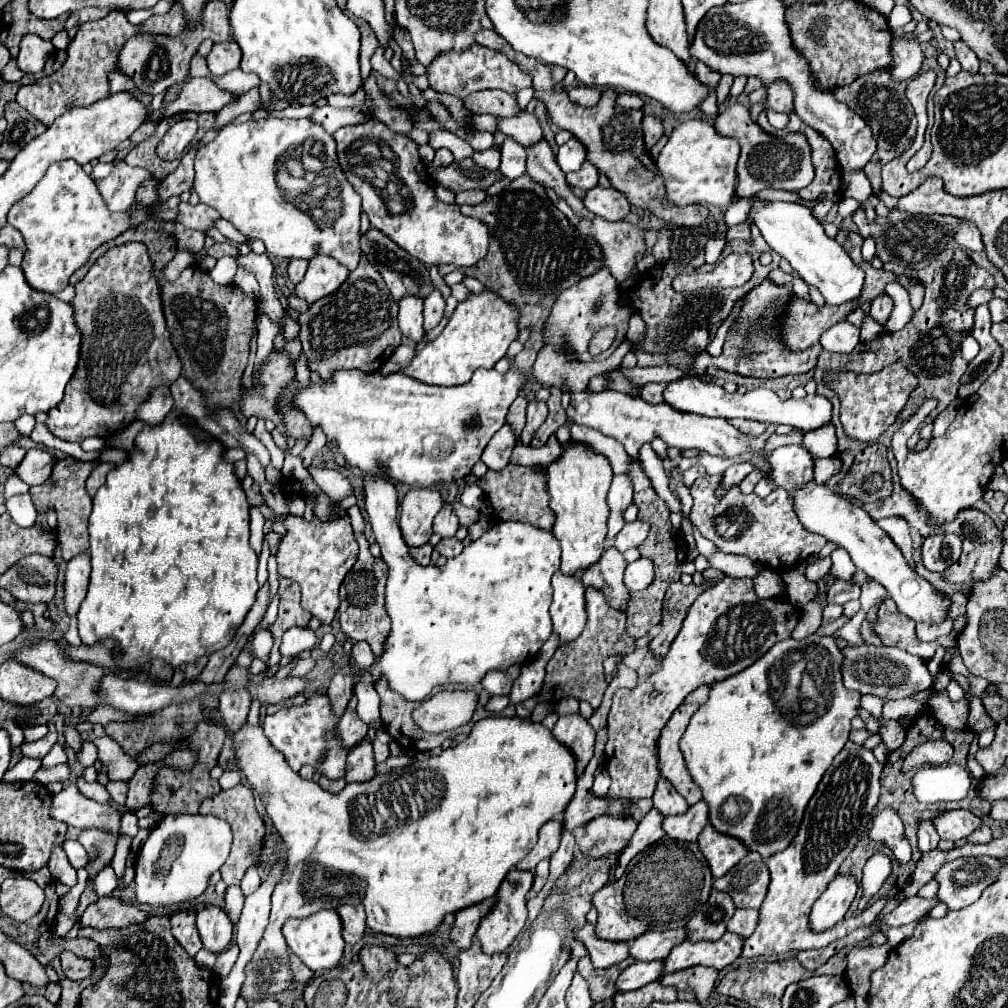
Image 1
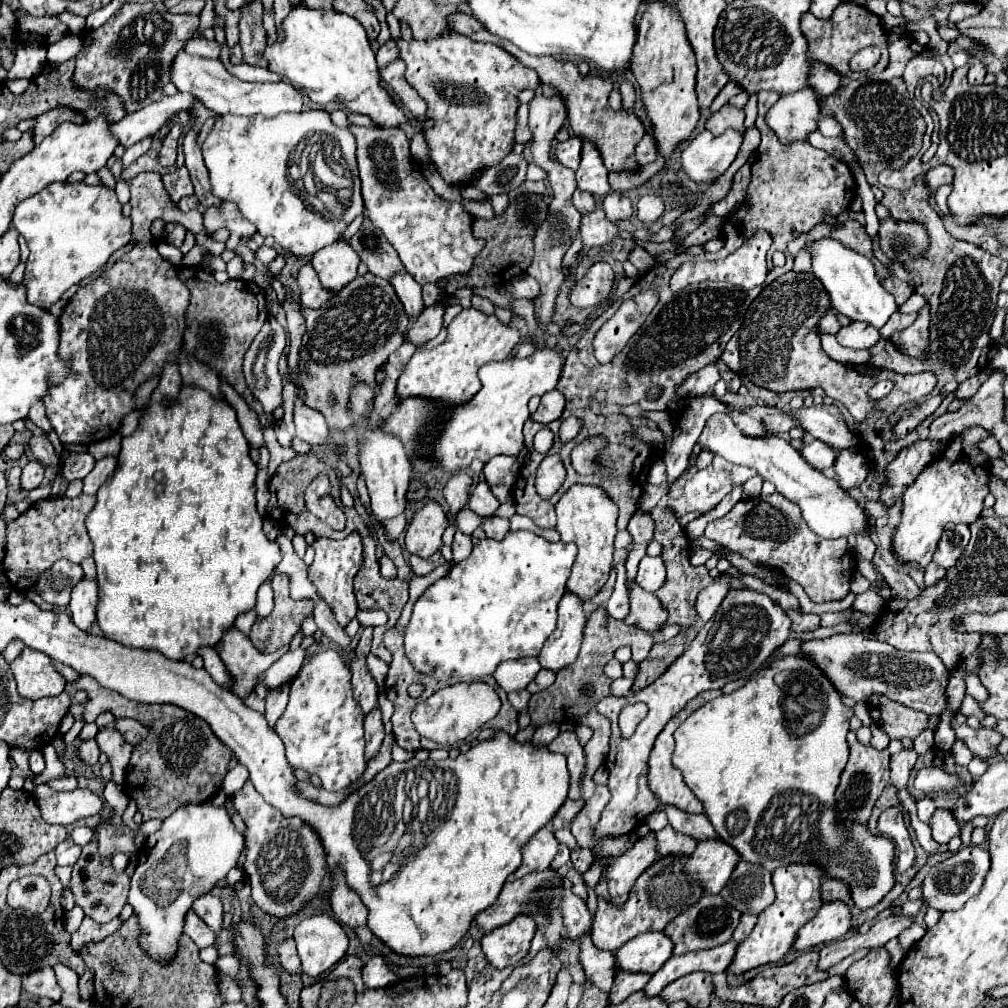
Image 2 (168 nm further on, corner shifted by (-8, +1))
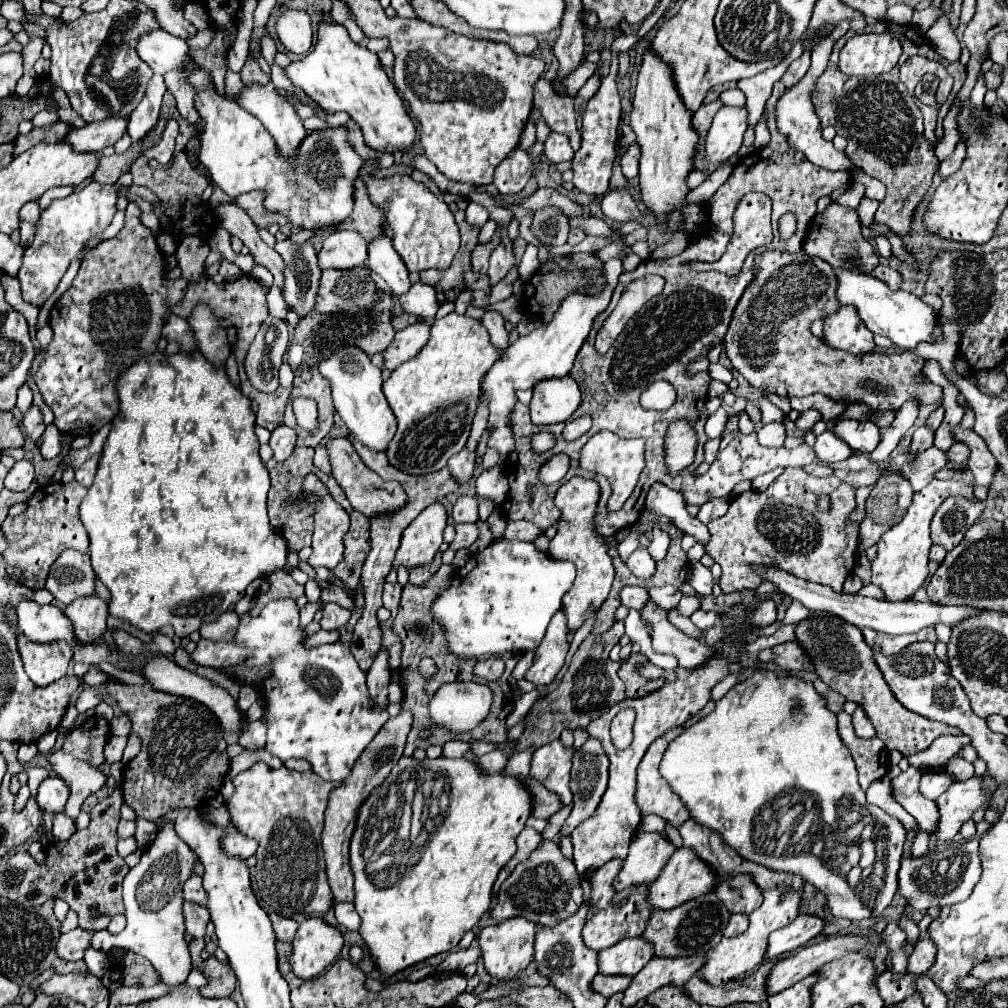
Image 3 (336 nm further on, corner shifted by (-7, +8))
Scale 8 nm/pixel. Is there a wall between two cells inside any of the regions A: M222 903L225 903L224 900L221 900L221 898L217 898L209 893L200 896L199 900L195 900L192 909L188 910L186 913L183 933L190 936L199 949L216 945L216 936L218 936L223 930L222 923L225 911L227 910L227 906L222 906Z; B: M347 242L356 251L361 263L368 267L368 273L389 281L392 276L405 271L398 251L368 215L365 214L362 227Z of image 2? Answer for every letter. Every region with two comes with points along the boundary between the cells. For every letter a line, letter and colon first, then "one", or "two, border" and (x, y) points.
A: two, border (192, 908), (204, 922), (216, 935)
B: one

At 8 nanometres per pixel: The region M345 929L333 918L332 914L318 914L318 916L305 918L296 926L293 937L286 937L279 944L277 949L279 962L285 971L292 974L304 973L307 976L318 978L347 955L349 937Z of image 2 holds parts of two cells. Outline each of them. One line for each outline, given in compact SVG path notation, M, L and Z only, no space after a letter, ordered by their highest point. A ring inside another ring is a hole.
M318 914L299 922L293 934L303 973L318 978L347 955L349 937L333 915Z
M286 937L279 945L277 949L279 962L281 962L285 971L292 974L303 974L302 964L297 952L297 944L293 937Z

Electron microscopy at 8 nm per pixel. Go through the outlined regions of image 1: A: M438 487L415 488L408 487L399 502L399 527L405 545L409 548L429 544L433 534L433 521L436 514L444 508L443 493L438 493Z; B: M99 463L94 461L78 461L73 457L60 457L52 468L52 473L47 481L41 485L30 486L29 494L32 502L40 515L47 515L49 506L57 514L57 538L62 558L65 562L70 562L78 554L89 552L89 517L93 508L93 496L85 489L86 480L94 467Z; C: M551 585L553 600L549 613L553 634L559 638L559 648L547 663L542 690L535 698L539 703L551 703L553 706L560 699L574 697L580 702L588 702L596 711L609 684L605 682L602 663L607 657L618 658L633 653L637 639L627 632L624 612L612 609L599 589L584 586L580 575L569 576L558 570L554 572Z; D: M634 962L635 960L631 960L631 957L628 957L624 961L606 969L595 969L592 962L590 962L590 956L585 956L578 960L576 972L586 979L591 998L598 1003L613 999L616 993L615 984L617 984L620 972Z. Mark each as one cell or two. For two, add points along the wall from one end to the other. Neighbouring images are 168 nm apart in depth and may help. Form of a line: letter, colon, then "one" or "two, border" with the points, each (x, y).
A: one
B: one
C: two, border (586, 587), (584, 589), (586, 620), (583, 628), (574, 640), (559, 646)
D: one

